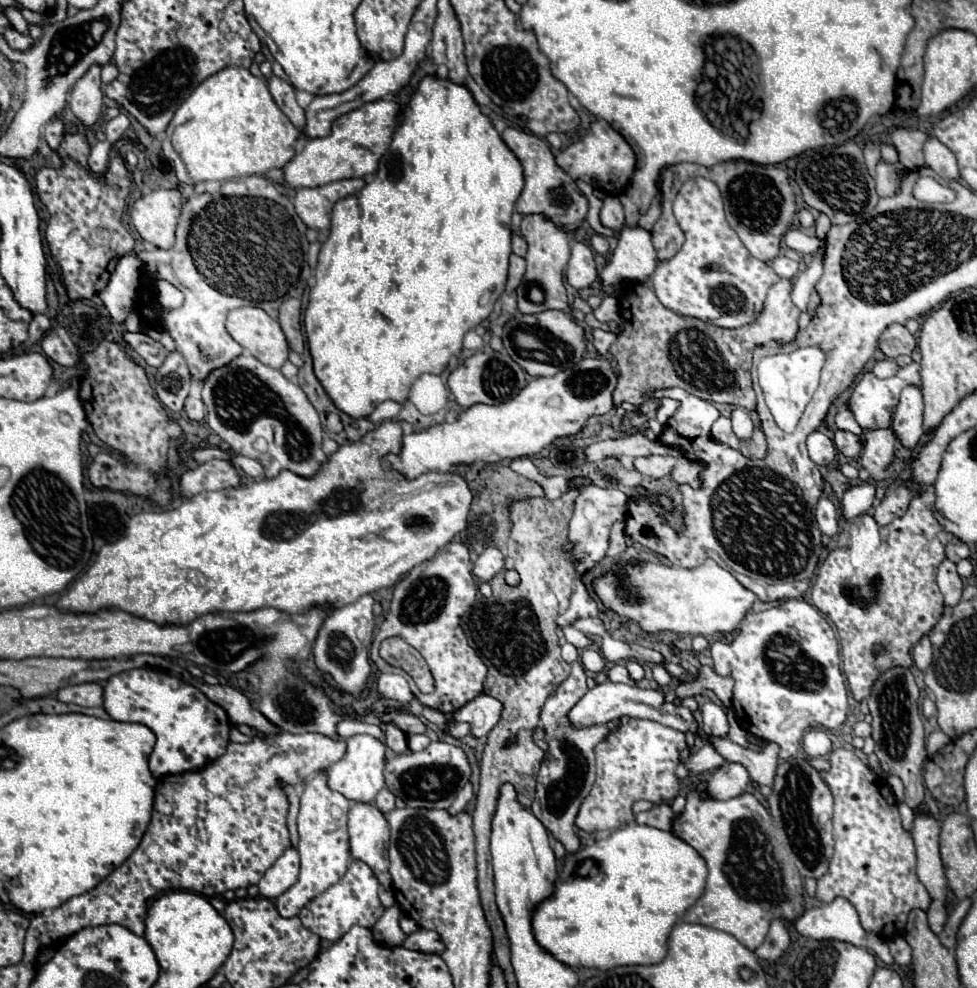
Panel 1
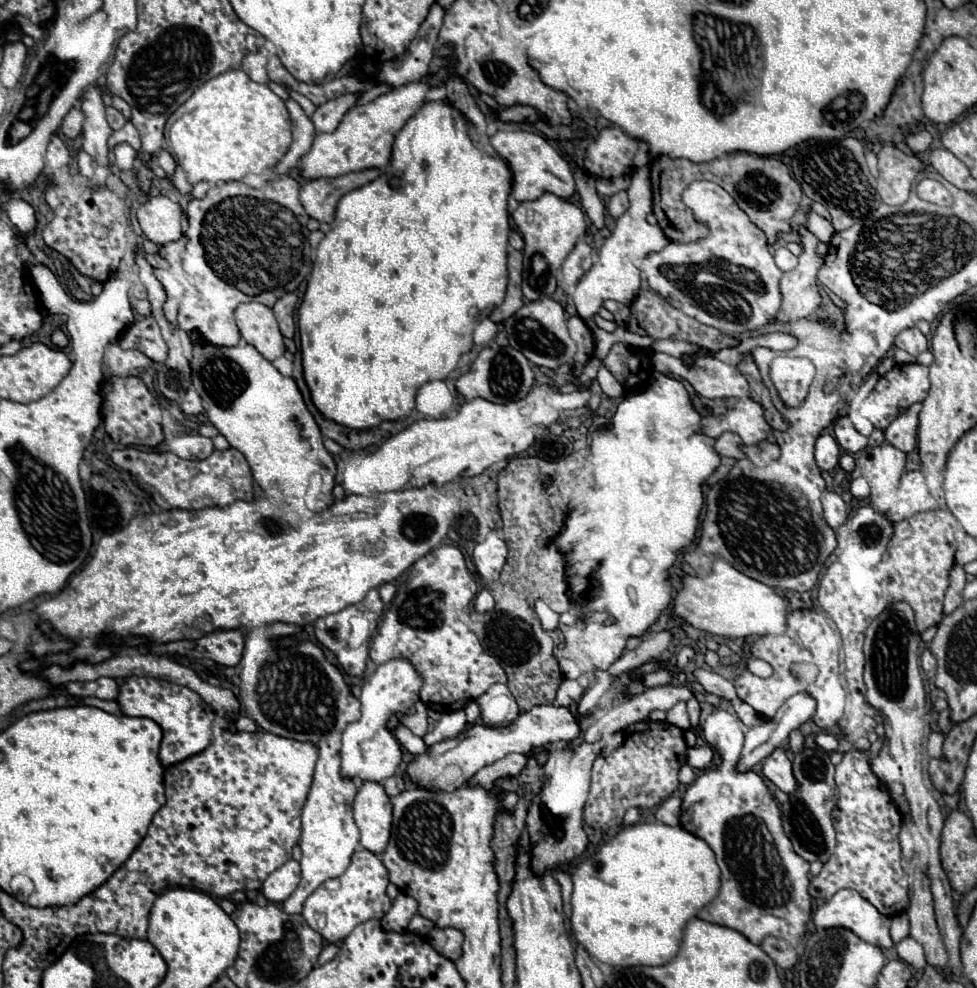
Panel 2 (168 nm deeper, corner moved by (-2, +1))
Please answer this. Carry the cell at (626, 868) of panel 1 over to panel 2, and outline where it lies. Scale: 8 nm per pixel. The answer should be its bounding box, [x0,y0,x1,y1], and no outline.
[569,822,719,967]

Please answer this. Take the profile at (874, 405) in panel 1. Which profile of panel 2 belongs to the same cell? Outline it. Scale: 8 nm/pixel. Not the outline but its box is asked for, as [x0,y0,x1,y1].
[861,364,929,430]

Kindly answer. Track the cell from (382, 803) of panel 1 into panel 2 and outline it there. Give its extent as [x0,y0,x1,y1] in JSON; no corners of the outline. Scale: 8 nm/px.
[383,776,405,798]

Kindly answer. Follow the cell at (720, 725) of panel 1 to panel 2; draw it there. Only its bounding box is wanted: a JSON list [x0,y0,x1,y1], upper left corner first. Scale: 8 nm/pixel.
[681,708,811,945]

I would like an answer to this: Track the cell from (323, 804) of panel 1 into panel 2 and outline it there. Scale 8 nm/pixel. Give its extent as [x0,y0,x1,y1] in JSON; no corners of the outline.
[241,642,361,914]

